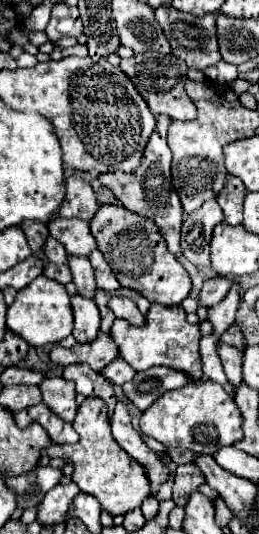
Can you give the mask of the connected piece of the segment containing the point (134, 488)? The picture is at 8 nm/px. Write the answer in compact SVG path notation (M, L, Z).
M87 397L73 421L75 431L81 439L73 445L51 445L45 449L49 457L65 459L73 465L73 481L83 493L89 493L99 499L101 507L111 515L125 515L131 509L141 507L143 499L149 495L149 479L145 477L145 467L139 461L133 461L113 439L107 405L99 397Z

